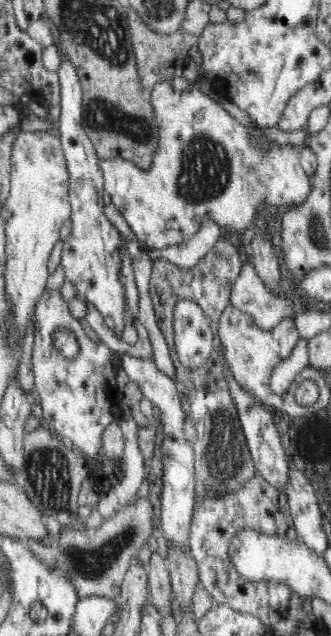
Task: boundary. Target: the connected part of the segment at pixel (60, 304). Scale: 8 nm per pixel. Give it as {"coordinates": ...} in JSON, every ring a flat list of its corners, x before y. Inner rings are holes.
{"coordinates":[[45,290,38,299,35,306,35,335,32,353,32,370,35,376,35,389,40,396,40,404,43,412,43,424,64,440,71,448,75,448,86,460,90,483,96,486,100,494,105,494,108,490,114,489,118,484,118,476,122,474,124,468,116,468,116,463,120,460,108,460,108,462,99,462,99,455,102,449,102,434,104,430,116,422,119,413,122,410,122,400,124,398,123,389,115,389,115,374,117,369,111,363,113,351,108,346,103,346,98,341,94,341,84,333,79,319,74,318,69,311,67,302,60,296,59,290,50,292],[54,330,69,330,77,336,78,346,80,348,78,355,74,358,66,358,59,351,56,351,52,341,52,332]]}

